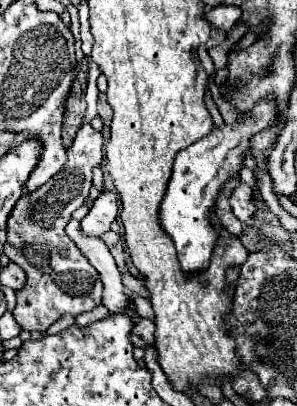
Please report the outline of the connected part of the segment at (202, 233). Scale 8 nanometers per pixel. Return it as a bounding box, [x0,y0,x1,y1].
[159,98,277,274]

